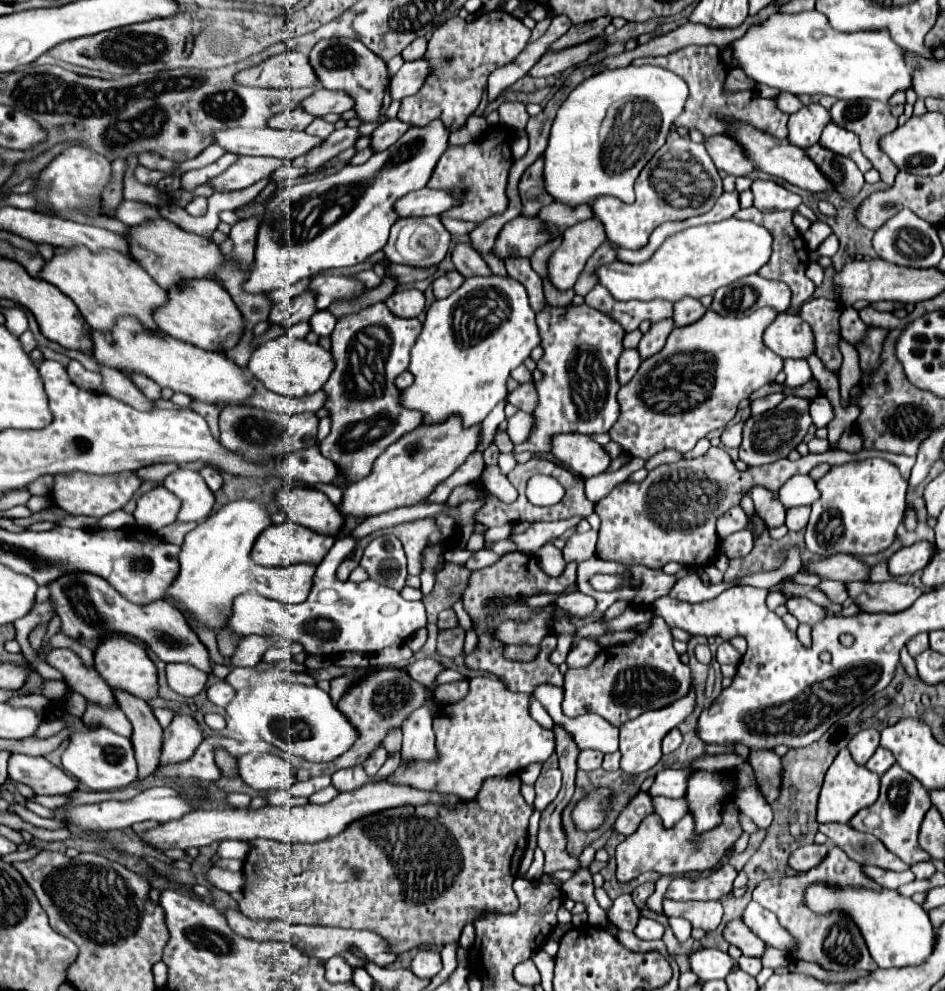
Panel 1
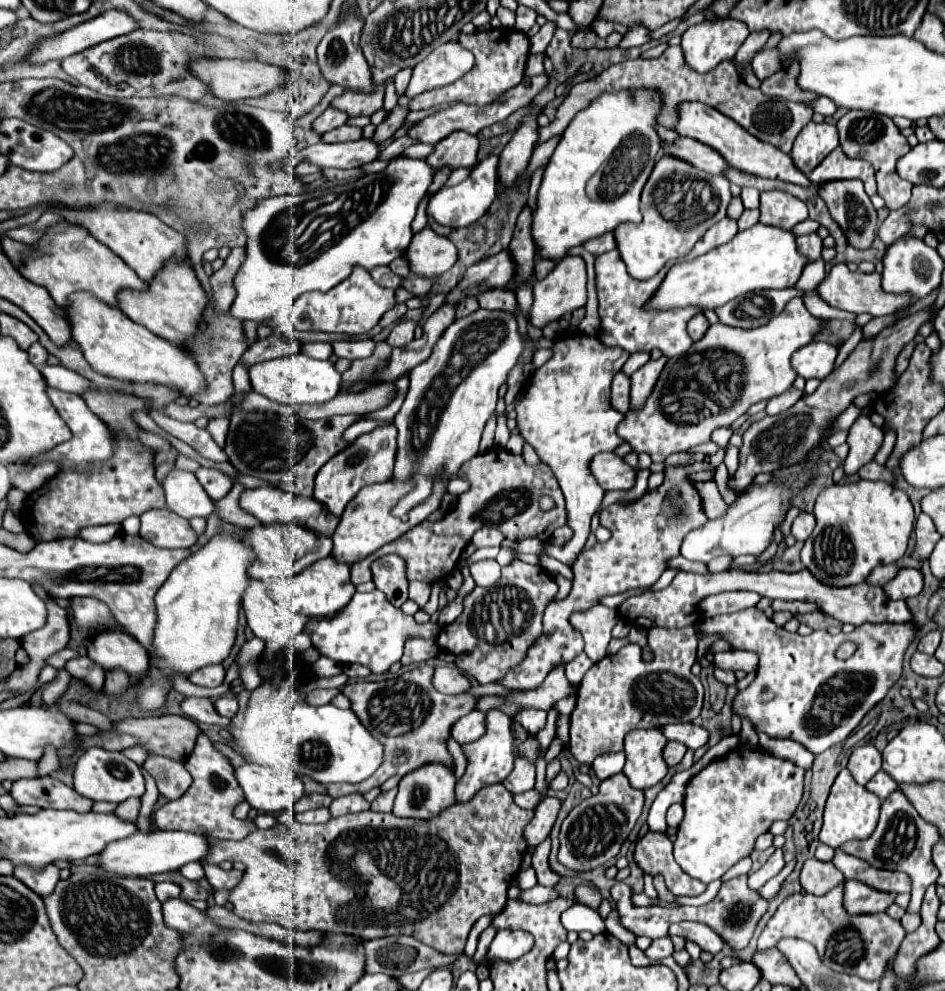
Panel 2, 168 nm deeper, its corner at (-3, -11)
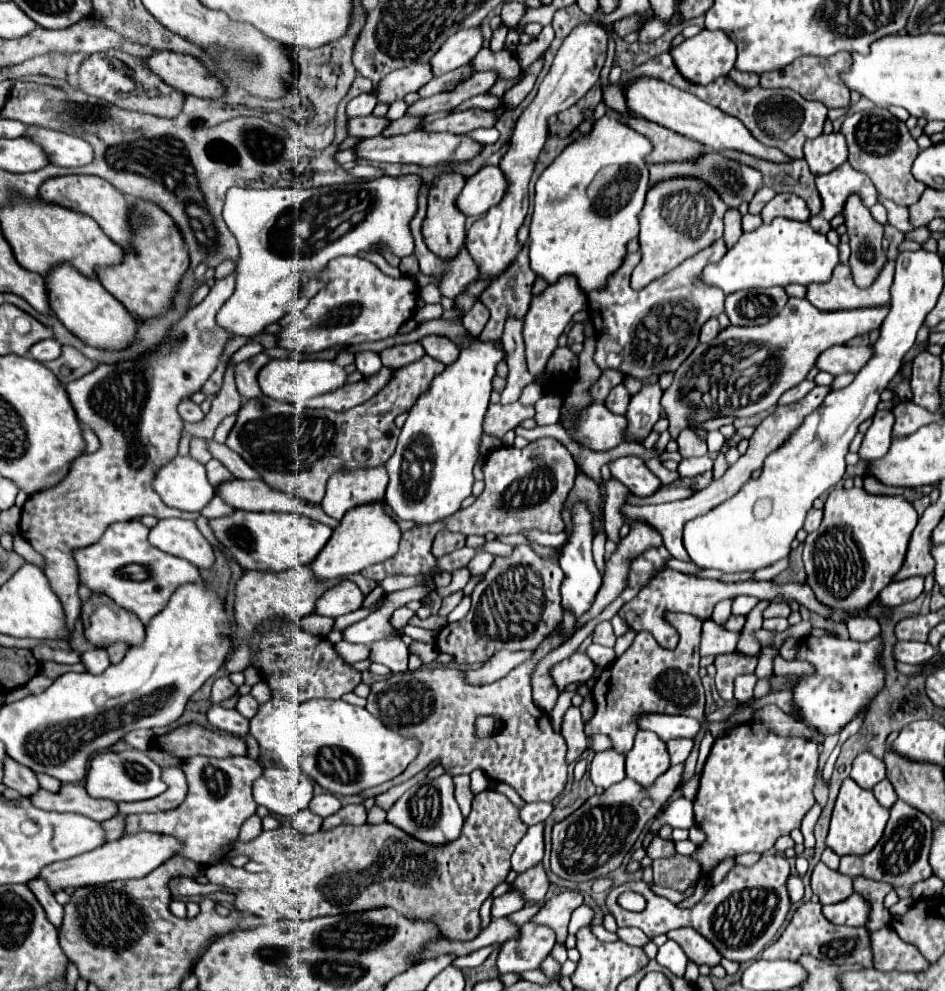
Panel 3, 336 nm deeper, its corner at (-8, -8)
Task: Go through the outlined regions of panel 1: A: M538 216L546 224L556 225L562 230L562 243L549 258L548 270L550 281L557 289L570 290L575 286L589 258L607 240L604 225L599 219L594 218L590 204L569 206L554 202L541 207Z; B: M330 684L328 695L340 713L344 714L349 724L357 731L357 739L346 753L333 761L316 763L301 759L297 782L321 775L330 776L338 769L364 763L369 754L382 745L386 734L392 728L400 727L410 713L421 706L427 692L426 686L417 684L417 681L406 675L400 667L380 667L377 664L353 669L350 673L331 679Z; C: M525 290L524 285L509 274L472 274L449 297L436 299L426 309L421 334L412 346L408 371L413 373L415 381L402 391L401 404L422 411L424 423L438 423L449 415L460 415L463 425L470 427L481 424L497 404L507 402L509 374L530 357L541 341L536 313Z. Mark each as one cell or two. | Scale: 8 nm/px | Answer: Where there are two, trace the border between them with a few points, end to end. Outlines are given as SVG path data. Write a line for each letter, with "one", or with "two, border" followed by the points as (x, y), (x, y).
A: two, border (593, 218), (589, 217), (581, 220), (562, 230)
B: two, border (381, 667), (363, 676), (336, 703), (337, 705)
C: one

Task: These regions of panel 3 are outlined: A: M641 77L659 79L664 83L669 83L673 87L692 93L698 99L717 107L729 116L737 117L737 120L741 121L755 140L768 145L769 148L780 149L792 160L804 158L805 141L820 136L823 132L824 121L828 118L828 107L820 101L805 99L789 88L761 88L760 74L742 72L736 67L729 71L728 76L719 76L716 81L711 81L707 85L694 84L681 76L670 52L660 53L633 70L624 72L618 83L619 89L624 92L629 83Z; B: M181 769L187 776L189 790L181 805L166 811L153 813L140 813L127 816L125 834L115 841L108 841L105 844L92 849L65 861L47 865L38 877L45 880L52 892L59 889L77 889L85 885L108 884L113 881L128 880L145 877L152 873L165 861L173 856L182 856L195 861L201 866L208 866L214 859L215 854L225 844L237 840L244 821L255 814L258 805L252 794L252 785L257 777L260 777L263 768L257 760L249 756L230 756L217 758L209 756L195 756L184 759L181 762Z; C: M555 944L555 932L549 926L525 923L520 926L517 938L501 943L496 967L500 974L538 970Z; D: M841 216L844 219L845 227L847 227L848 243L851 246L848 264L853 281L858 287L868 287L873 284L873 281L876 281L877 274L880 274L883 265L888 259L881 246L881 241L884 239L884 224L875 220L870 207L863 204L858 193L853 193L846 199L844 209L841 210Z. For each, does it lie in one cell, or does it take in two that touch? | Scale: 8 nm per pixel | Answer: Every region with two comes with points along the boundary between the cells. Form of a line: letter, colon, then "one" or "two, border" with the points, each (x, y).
A: two, border (728, 75), (734, 82), (744, 86), (759, 85)
B: two, border (125, 834), (140, 830), (172, 834), (183, 844), (177, 853), (178, 855)
C: one
D: one

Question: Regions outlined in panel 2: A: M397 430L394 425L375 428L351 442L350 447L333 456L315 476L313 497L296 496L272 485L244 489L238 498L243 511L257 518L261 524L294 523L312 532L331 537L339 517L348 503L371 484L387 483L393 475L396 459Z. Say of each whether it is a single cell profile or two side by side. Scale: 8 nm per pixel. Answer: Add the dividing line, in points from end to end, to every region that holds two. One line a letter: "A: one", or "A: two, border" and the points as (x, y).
A: two, border (313, 497), (326, 508), (338, 517)

